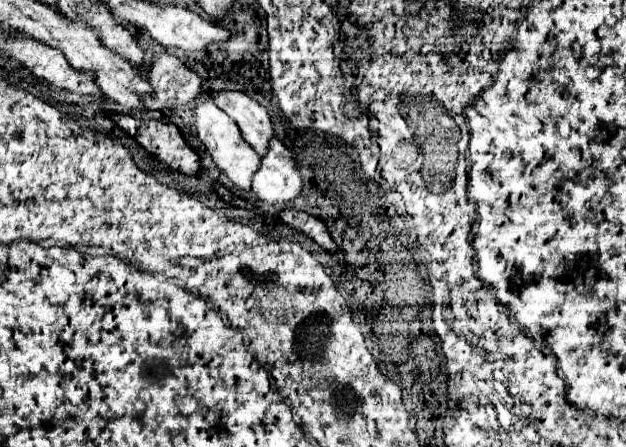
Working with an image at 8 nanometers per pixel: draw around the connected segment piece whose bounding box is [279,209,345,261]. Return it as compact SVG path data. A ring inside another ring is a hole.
M285 209L279 213L279 221L305 233L307 237L315 239L323 249L333 251L333 257L337 257L339 261L345 261L345 255L341 251L335 251L335 243L331 241L329 231L325 229L325 223L313 215L307 215L303 211L295 211L295 209Z

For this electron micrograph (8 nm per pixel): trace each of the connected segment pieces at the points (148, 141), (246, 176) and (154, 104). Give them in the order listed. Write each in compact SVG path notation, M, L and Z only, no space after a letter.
M109 115L121 129L135 137L151 155L155 155L167 167L185 175L199 175L199 155L187 147L183 135L173 123L165 121L141 121L129 115Z
M203 99L199 101L199 105L195 107L195 125L197 125L197 133L199 139L203 141L203 145L207 147L207 151L211 153L215 165L243 191L251 189L251 179L253 173L259 169L261 165L261 157L253 151L253 147L249 143L245 143L245 139L241 137L241 131L237 127L237 123L233 123L233 119L229 115L225 115L215 103L213 99Z
M167 51L155 55L149 83L155 97L145 99L145 107L153 111L173 109L203 95L203 79Z

